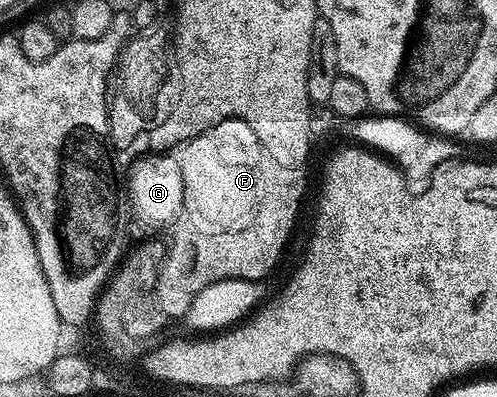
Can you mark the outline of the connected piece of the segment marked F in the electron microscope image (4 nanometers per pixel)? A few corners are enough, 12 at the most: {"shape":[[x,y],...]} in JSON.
{"shape":[[229,117],[181,150],[183,211],[154,286],[185,318],[269,278],[298,177]]}

